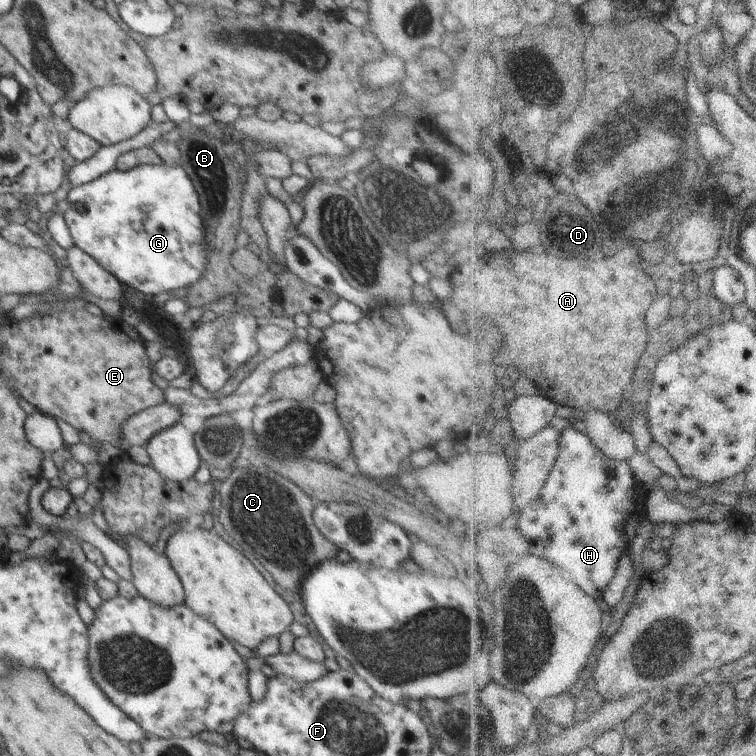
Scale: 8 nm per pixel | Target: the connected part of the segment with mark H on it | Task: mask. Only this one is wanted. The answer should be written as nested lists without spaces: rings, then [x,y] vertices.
[[[568,427],[560,438],[560,458],[548,478],[543,494],[516,520],[521,534],[529,543],[529,553],[550,560],[564,570],[567,577],[596,598],[603,598],[614,580],[622,556],[631,550],[640,524],[647,518],[646,500],[653,487],[638,482],[629,460],[614,460],[604,454],[589,433]]]

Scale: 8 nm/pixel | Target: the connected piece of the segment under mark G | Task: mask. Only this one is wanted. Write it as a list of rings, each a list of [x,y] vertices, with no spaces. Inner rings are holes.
[[[143,164],[127,171],[116,168],[88,184],[71,188],[67,194],[70,208],[64,212],[70,236],[80,250],[90,254],[104,270],[112,272],[121,283],[154,296],[179,288],[188,288],[203,278],[208,266],[211,244],[204,238],[202,206],[198,192],[186,170],[178,166]]]

